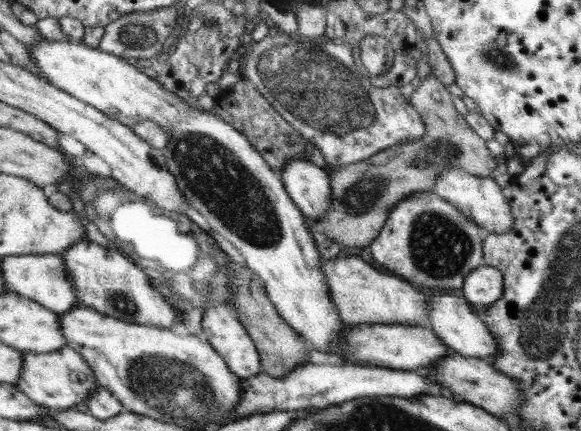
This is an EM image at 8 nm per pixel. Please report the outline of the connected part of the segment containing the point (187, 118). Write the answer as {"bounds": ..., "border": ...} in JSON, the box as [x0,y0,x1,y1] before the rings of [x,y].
{"bounds":[28,39,349,365],"border":[[[43,39],[28,45],[31,56],[48,82],[71,94],[74,98],[90,104],[108,117],[118,119],[122,124],[136,126],[143,120],[153,120],[169,131],[165,159],[168,170],[175,176],[179,191],[187,204],[208,221],[212,231],[222,235],[242,254],[246,266],[254,270],[264,281],[263,287],[278,315],[309,345],[319,352],[322,360],[344,365],[348,354],[348,341],[344,332],[349,325],[340,319],[338,309],[332,305],[327,280],[321,268],[320,253],[312,234],[305,223],[303,212],[294,204],[284,188],[281,172],[271,167],[264,157],[249,143],[246,135],[208,110],[192,110],[188,104],[166,90],[158,81],[140,71],[132,60],[102,52],[81,41],[58,41]]]}

